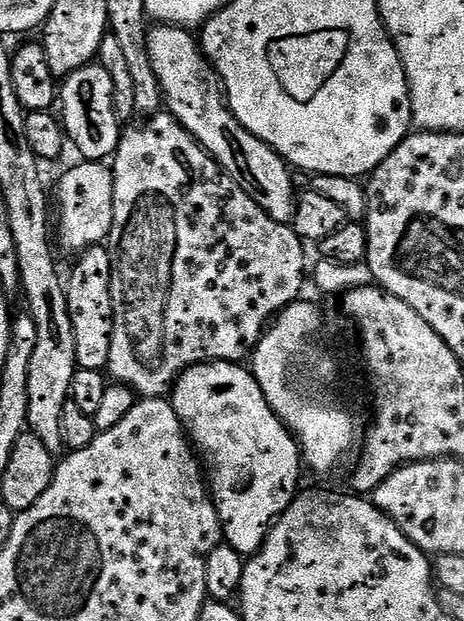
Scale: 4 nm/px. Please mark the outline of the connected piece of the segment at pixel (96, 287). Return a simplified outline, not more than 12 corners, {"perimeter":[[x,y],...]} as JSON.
{"perimeter":[[112,253],[67,276],[79,369],[104,371],[114,333]]}

